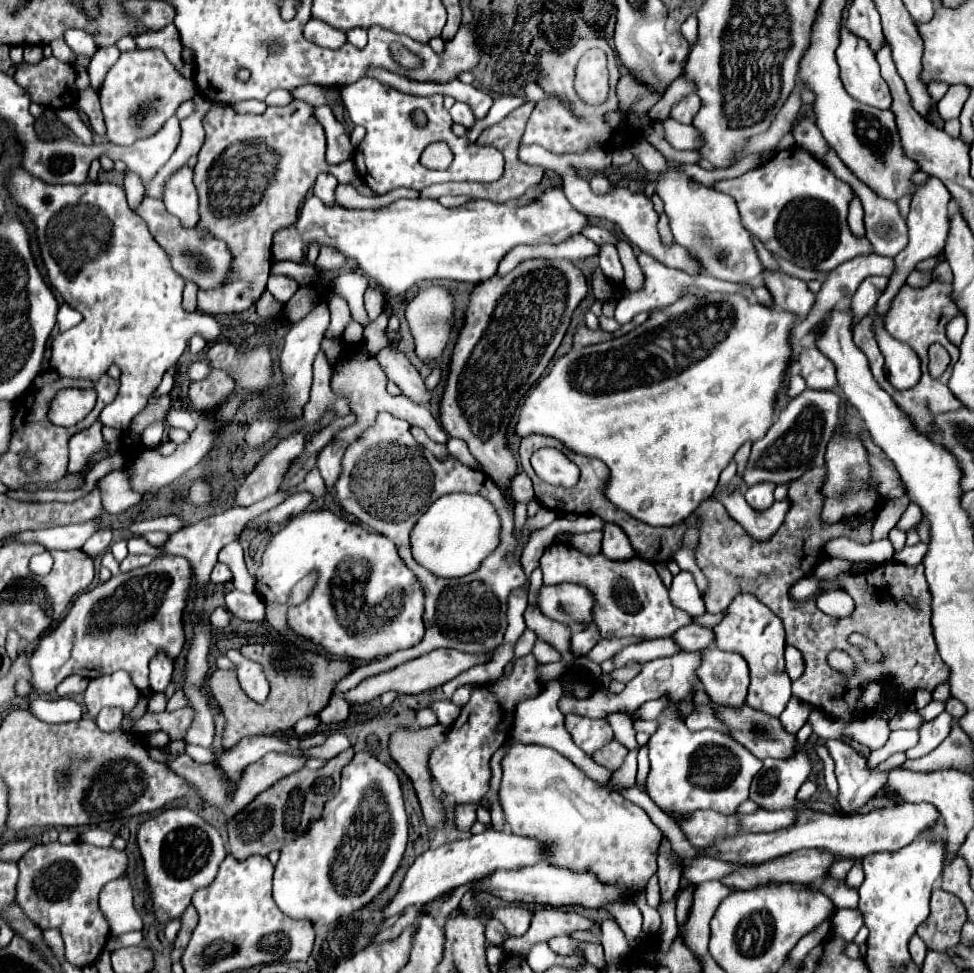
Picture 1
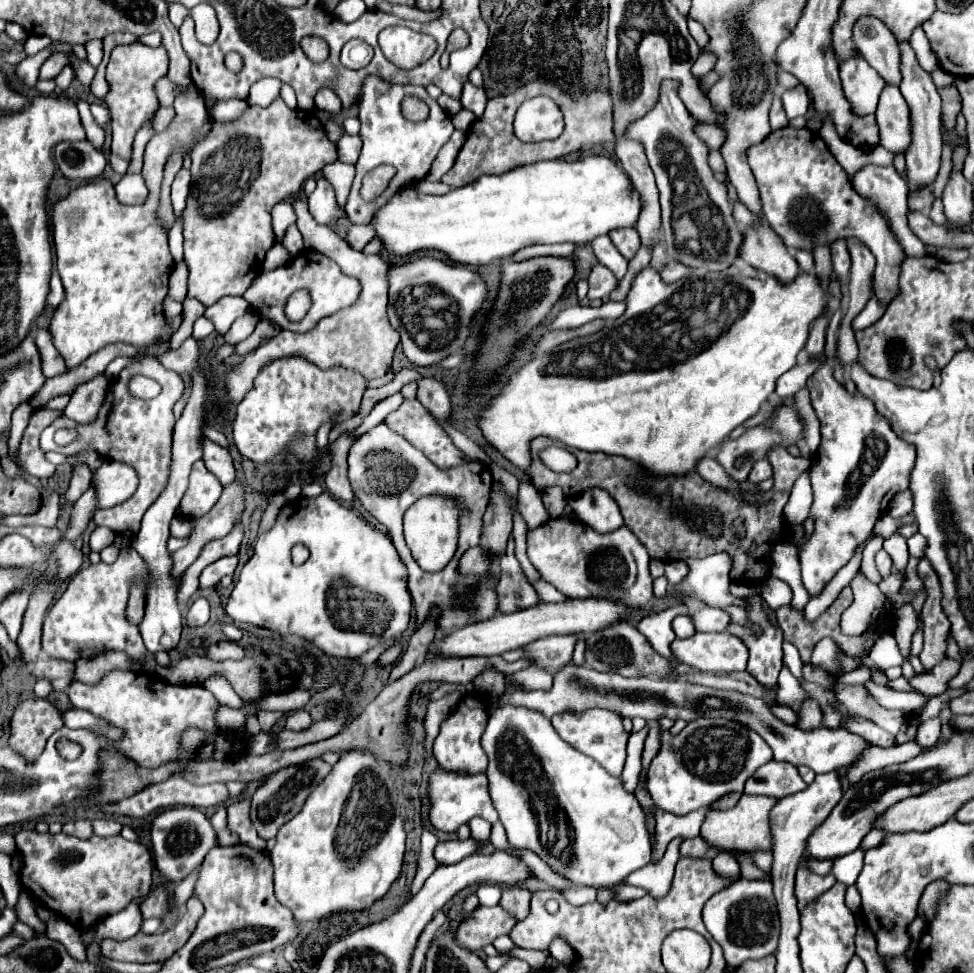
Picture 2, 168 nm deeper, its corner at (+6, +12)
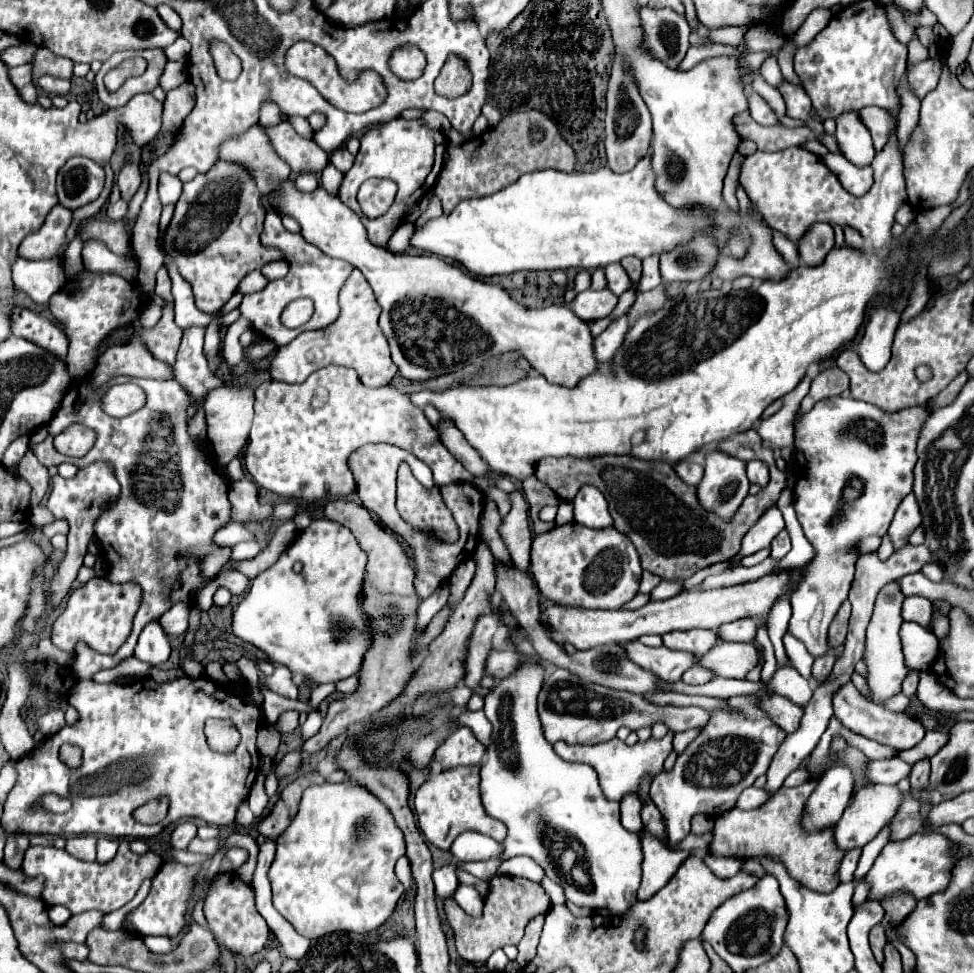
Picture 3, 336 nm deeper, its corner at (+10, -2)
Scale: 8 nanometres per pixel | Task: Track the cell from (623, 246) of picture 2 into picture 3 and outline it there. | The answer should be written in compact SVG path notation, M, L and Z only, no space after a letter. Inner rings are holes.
M628 256L628 258L624 258L620 264L622 264L622 268L626 270L626 274L628 274L628 278L632 280L632 284L638 284L640 274L642 274L642 262L640 262L638 258L634 258L634 256Z

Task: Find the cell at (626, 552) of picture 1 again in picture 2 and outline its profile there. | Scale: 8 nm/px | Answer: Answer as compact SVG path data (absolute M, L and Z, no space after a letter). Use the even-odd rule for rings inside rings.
M600 488L584 490L580 496L576 496L576 500L570 500L570 506L584 524L598 532L612 532L624 524L616 500L612 500L612 496Z

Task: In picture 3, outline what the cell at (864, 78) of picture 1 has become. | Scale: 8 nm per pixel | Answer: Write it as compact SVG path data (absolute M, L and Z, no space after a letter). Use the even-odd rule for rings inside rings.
M856 110L844 112L836 118L836 140L842 154L856 166L866 166L876 156L870 132Z

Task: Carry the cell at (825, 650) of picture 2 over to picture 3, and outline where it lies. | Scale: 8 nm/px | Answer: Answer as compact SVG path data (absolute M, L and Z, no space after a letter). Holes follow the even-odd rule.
M784 634L784 648L788 658L792 660L792 666L804 676L804 678L812 678L812 656L808 654L808 650L804 644L794 638L792 634Z

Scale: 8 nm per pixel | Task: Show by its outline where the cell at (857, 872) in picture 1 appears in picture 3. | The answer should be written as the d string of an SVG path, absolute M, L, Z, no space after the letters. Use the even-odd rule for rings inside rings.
M909 778L902 779L897 785L906 794L906 798L904 798L904 806L900 806L896 818L890 824L890 842L910 838L912 834L920 832L922 826L922 814L920 814L922 806L918 802L912 802Z

